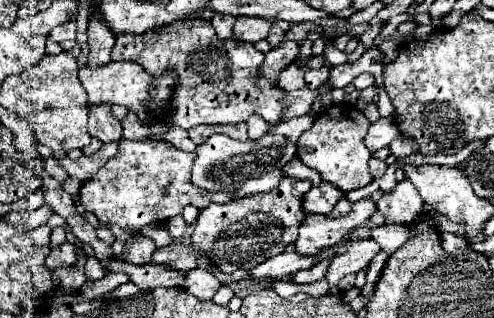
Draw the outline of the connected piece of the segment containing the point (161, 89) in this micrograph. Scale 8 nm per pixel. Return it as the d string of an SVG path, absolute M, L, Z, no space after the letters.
M109 62L105 66L97 66L97 68L89 68L89 64L83 64L79 68L79 80L87 90L89 106L93 106L93 102L109 102L109 106L113 106L113 104L127 106L141 120L147 122L147 126L153 130L155 140L161 140L161 136L169 130L169 122L165 122L163 116L169 108L169 98L173 96L171 94L173 82L175 82L173 74L163 74L161 78L147 80L147 72L135 62Z

